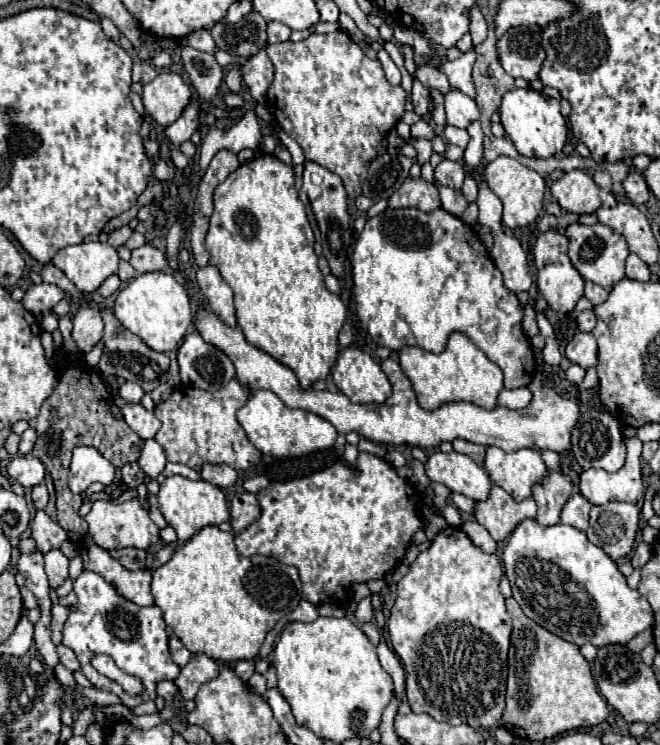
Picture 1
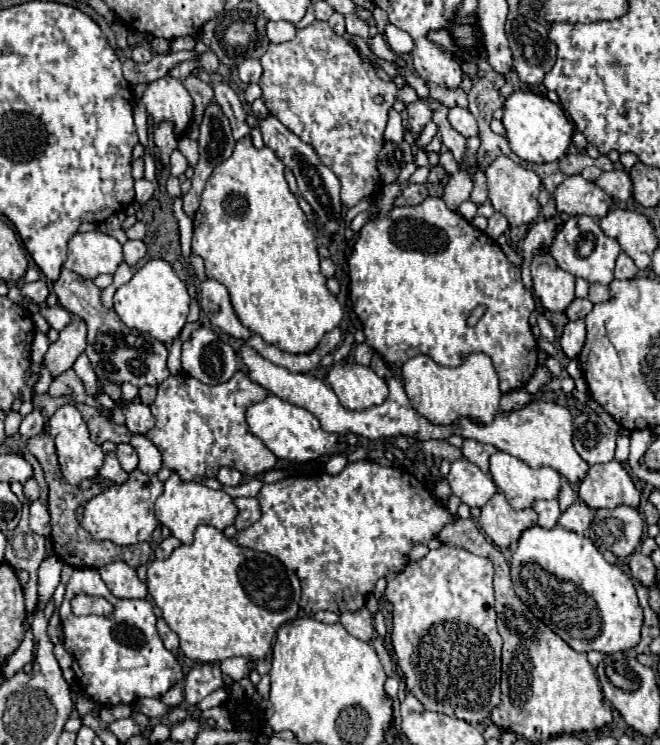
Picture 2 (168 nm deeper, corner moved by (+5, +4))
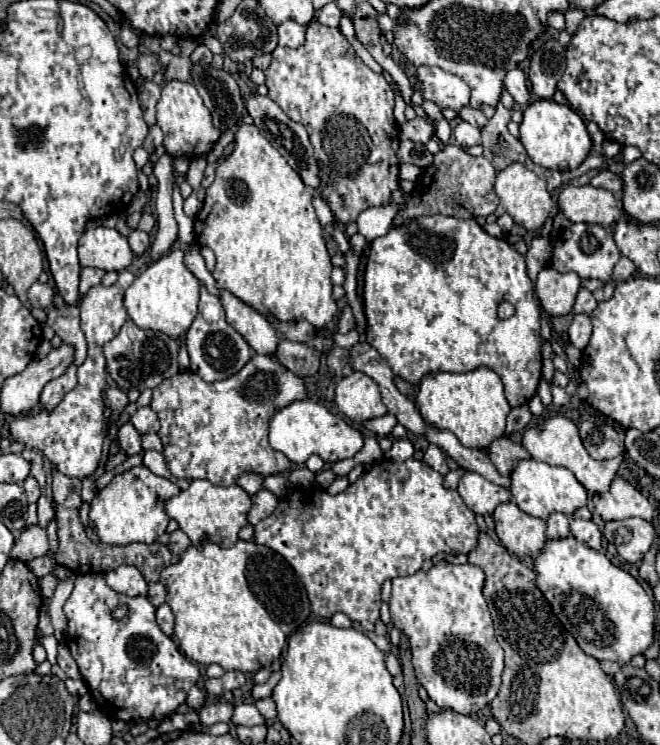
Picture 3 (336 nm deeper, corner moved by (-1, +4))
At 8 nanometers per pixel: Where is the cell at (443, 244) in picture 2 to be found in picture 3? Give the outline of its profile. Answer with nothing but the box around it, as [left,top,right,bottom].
[364,215,542,407]

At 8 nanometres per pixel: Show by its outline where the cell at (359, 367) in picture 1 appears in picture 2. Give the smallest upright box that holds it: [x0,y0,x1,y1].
[326,361,388,411]

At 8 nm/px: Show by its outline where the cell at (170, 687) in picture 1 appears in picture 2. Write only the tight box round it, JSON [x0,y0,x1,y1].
[160,683,182,707]

